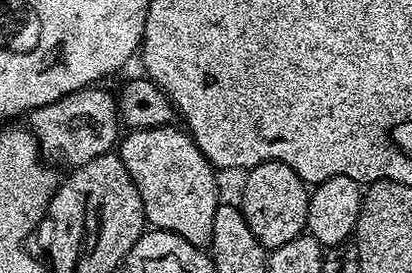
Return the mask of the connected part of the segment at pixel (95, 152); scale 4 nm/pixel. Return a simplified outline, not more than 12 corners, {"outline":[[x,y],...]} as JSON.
{"outline":[[102,85],[29,112],[43,156],[70,169],[111,154],[117,98]]}

